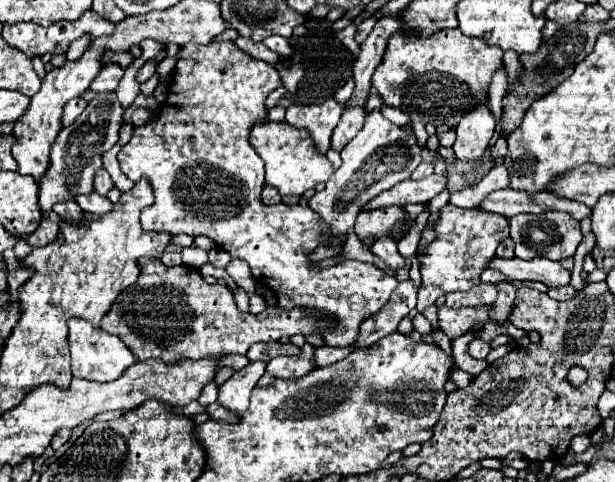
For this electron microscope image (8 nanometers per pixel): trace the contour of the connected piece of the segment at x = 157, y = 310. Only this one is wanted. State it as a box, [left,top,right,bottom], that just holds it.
[101,260,329,362]

